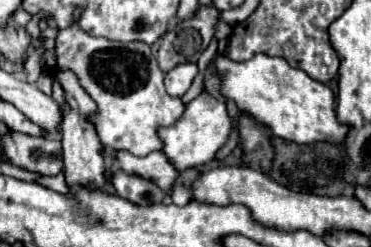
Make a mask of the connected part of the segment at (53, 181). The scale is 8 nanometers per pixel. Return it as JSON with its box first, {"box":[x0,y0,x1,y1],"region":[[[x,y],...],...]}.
{"box":[35,172,67,194],"region":[[[63,172],[57,174],[57,176],[39,176],[35,182],[45,186],[45,188],[49,188],[49,190],[53,190],[53,192],[57,192],[57,194],[65,194],[67,192],[67,184],[65,184]]]}

